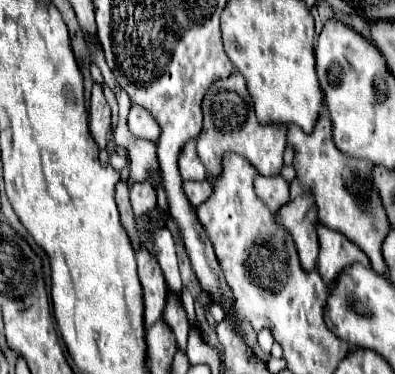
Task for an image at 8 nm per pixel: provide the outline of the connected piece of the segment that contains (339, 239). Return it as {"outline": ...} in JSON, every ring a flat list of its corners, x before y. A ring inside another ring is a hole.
{"outline":[[317,225,317,233,321,239,317,267,325,283,335,283,341,271,353,263,371,267,367,255,339,231,333,231,325,225]]}

